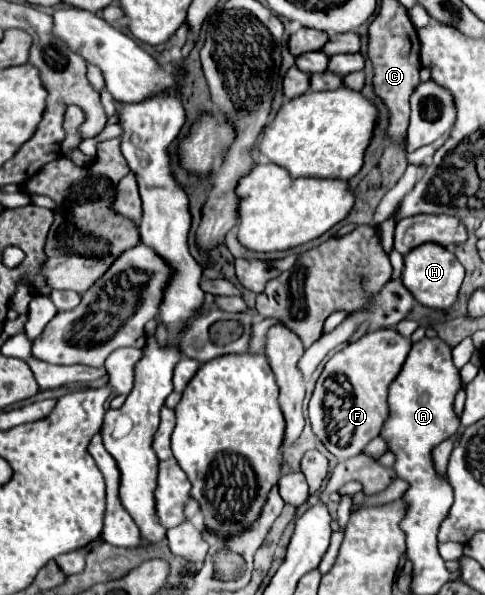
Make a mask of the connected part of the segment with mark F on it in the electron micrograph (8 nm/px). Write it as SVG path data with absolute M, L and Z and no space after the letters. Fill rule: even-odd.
M376 330L364 334L360 340L348 344L344 350L336 352L324 366L316 390L310 398L308 418L312 424L314 436L326 446L330 454L338 460L346 460L358 456L364 446L376 438L388 418L388 388L394 378L400 374L402 364L410 352L412 342L400 336L396 330ZM340 374L340 376L338 376ZM344 378L352 388L344 388ZM324 384L332 386L324 386Z

